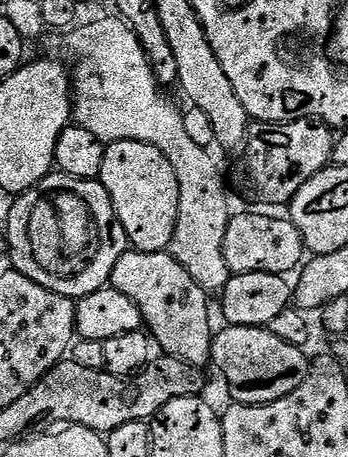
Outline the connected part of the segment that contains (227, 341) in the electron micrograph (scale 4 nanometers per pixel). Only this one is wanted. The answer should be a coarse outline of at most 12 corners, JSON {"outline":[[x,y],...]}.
{"outline":[[262,327],[222,328],[212,364],[239,405],[307,379],[310,358]]}

